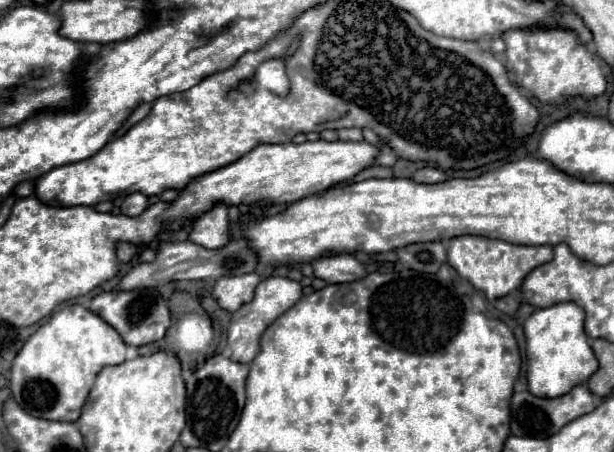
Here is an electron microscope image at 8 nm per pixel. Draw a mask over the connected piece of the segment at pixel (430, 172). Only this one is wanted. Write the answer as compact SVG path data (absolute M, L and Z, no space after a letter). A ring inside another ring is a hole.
M424 167L424 169L418 169L412 179L416 183L440 183L440 181L448 179L448 173L438 167Z

